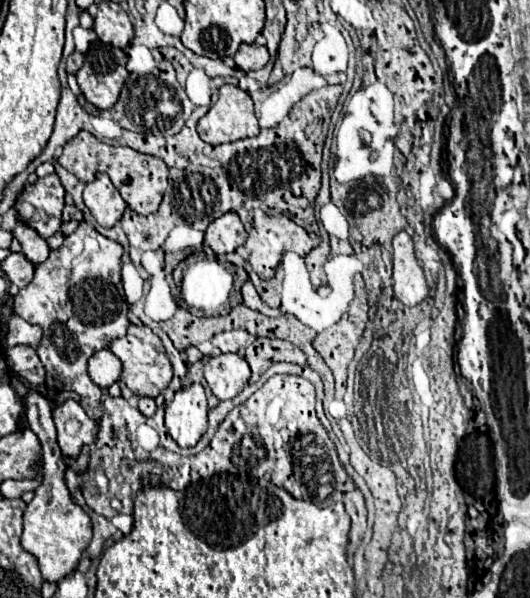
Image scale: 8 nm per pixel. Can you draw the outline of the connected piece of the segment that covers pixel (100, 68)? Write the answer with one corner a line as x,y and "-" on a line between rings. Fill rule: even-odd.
100,40
92,42
84,66
76,72
78,86
88,102
100,110
108,110
116,104
118,94
128,78
128,56

